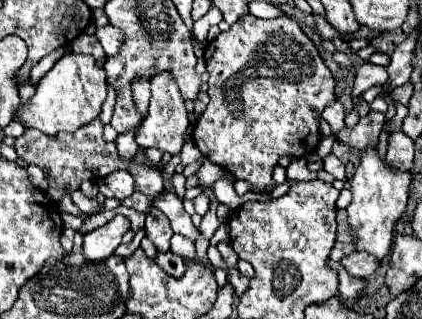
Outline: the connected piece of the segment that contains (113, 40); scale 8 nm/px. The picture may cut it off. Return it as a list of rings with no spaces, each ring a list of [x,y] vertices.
[[[97,26],[97,30],[95,30],[95,36],[99,38],[99,42],[101,42],[101,46],[105,48],[105,52],[109,54],[109,56],[113,56],[115,52],[119,52],[119,42],[121,42],[121,34],[119,34],[119,30],[115,30],[113,26]]]

